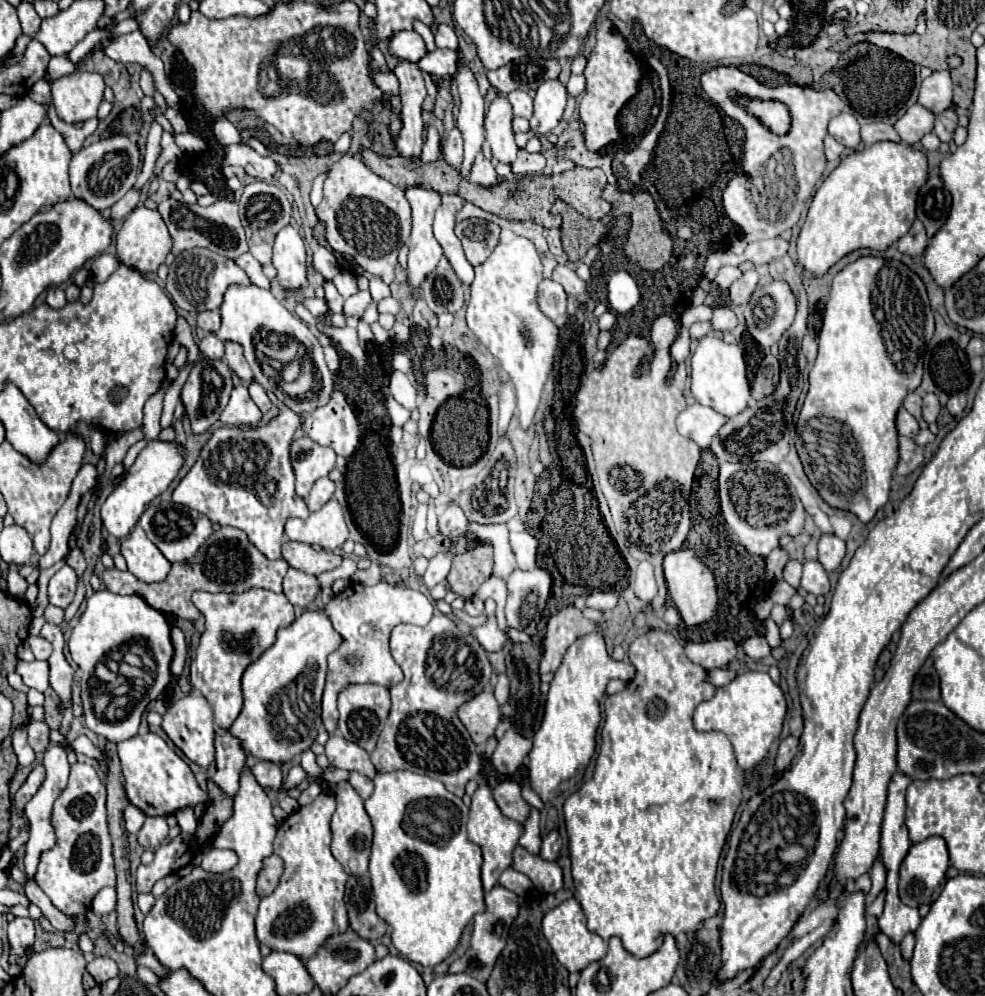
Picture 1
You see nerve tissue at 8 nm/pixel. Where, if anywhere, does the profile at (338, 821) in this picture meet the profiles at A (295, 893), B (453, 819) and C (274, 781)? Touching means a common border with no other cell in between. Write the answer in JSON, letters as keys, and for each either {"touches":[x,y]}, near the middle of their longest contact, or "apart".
{"A":{"touches":[331,839]},"B":{"touches":[372,836]},"C":"apart"}

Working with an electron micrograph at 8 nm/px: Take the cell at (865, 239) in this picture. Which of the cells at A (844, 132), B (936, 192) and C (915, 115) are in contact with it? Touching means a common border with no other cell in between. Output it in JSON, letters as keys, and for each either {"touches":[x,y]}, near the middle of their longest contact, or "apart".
{"A":{"touches":[855,149]},"B":{"touches":[916,200]},"C":{"touches":[907,143]}}

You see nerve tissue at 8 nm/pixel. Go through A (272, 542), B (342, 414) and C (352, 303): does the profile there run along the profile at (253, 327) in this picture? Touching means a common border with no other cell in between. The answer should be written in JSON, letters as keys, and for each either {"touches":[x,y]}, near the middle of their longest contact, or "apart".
{"A":{"touches":[291,410]},"B":{"touches":[321,406]},"C":"apart"}

